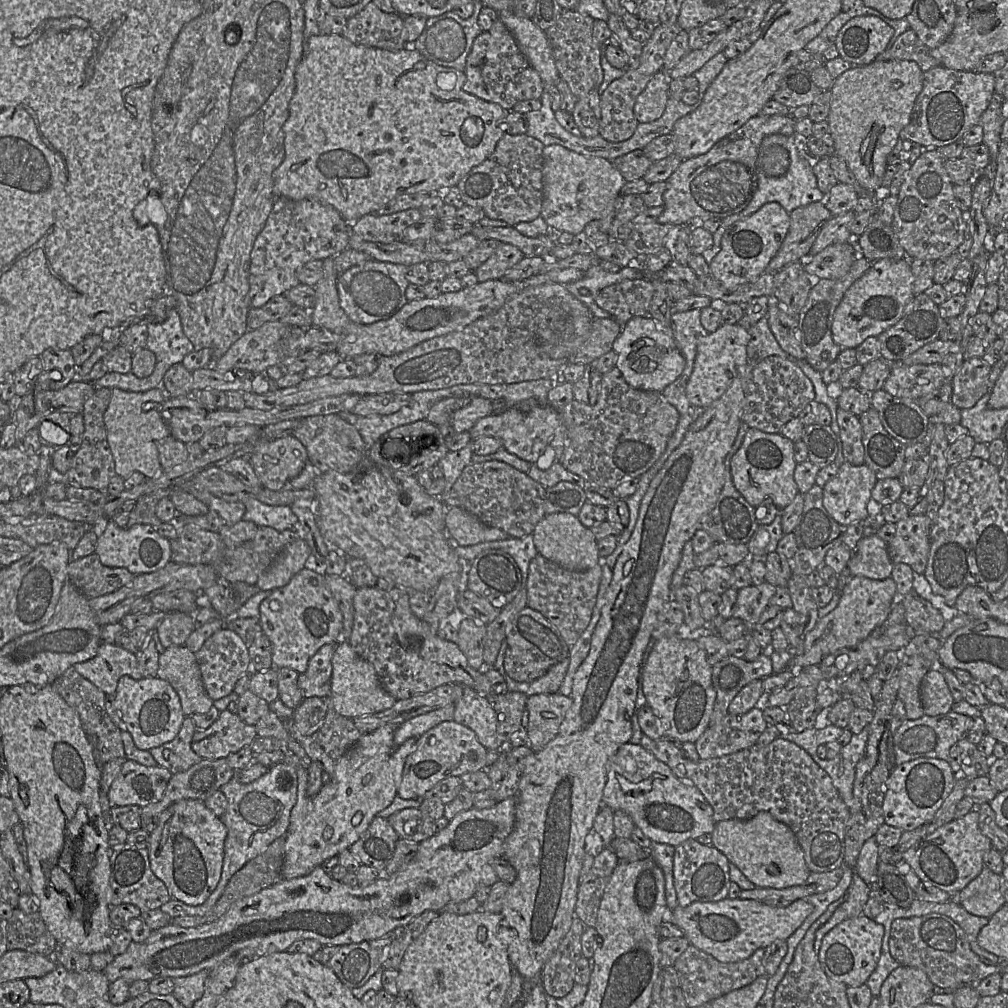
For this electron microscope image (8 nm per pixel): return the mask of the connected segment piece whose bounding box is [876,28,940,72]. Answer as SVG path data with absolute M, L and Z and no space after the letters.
M911 28L902 33L894 45L882 53L877 60L910 60L915 61L923 72L940 65L931 53L930 48L923 44Z

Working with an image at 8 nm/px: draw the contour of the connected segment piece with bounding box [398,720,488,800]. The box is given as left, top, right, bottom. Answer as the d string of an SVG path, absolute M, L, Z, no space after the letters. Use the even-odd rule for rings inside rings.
M454 720L442 722L418 738L416 749L406 760L402 780L398 788L398 795L405 800L424 798L426 792L443 779L452 776L460 777L466 773L486 770L488 768L486 757L487 749L478 741L473 730Z

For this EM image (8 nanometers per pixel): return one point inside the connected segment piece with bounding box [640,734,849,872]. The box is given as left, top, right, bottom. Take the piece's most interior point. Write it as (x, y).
(781, 778)

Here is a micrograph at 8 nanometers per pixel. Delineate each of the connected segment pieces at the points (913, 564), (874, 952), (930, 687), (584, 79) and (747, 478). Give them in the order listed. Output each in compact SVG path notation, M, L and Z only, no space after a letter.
M909 515L896 523L893 538L887 543L887 552L893 563L904 563L911 567L913 572L923 575L927 566L930 551L930 531L933 522L925 515Z
M864 915L847 919L823 938L819 949L819 962L826 975L847 987L866 984L879 961L884 937L884 926Z
M938 668L929 670L923 677L920 685L920 698L924 715L938 716L952 710L954 700Z
M565 10L556 23L545 31L560 78L568 84L575 97L572 112L574 121L581 136L586 138L599 135L601 118L599 88L604 76L600 63L601 48L604 44L599 44L594 39L593 24L592 17L582 15L575 10Z
M749 427L740 448L730 460L730 470L735 488L751 506L771 500L782 510L794 500L799 491L794 480L797 463L793 452L794 442L782 434Z

